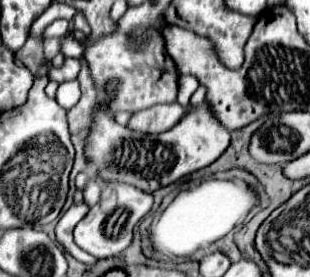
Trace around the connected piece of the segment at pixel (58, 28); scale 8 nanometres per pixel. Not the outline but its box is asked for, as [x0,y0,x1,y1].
[44,20,70,38]

